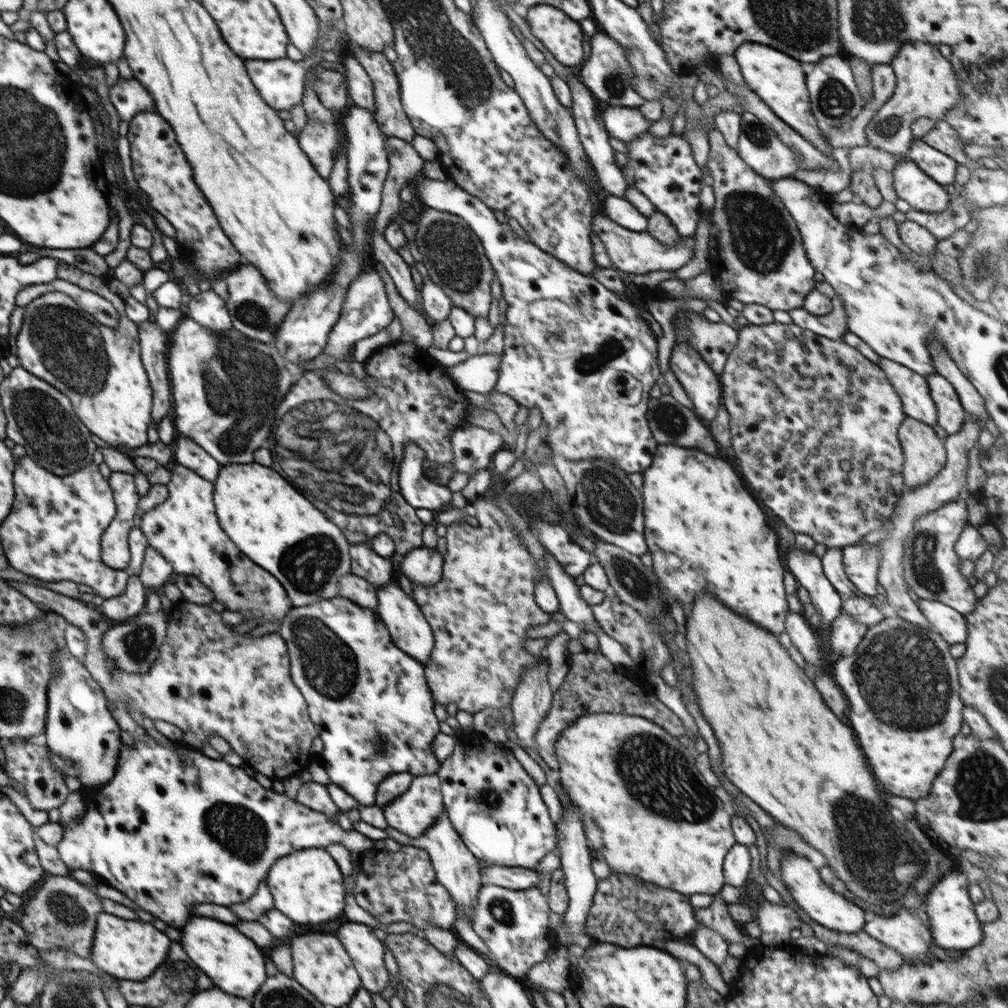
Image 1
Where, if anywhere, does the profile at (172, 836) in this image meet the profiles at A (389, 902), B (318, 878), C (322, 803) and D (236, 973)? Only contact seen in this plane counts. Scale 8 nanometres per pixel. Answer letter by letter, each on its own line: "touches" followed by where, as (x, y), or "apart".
A: touches (368, 849)
B: touches (290, 853)
C: touches (316, 811)
D: touches (185, 922)

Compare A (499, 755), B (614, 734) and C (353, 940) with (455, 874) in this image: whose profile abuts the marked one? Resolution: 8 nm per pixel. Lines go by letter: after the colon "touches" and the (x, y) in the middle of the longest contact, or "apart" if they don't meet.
A: touches (459, 835)
B: apart
C: apart

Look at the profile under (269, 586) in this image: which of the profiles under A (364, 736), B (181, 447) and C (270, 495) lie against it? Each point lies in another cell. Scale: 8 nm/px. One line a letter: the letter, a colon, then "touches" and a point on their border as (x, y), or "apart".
A: touches (285, 614)
B: touches (195, 472)
C: touches (244, 553)

